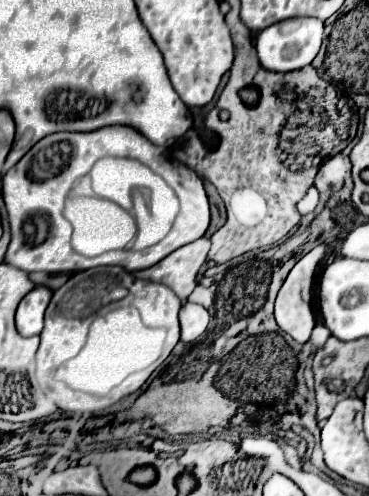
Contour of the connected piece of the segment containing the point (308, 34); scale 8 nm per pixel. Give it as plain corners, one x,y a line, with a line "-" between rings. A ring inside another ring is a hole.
312,17
284,19
282,23
274,23
274,27
260,31
256,39
256,49
262,67
268,71
286,73
310,65
322,47
322,33
324,33
324,21

